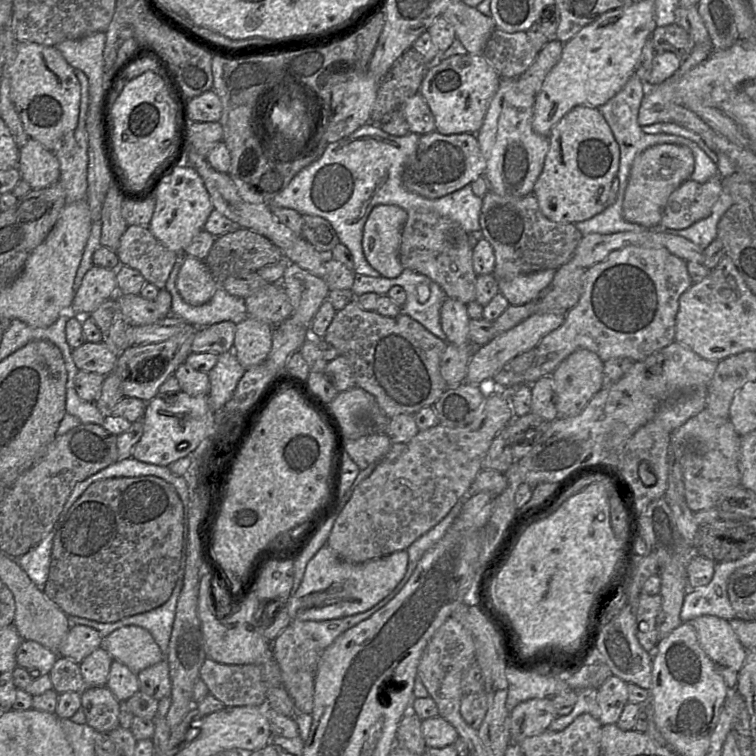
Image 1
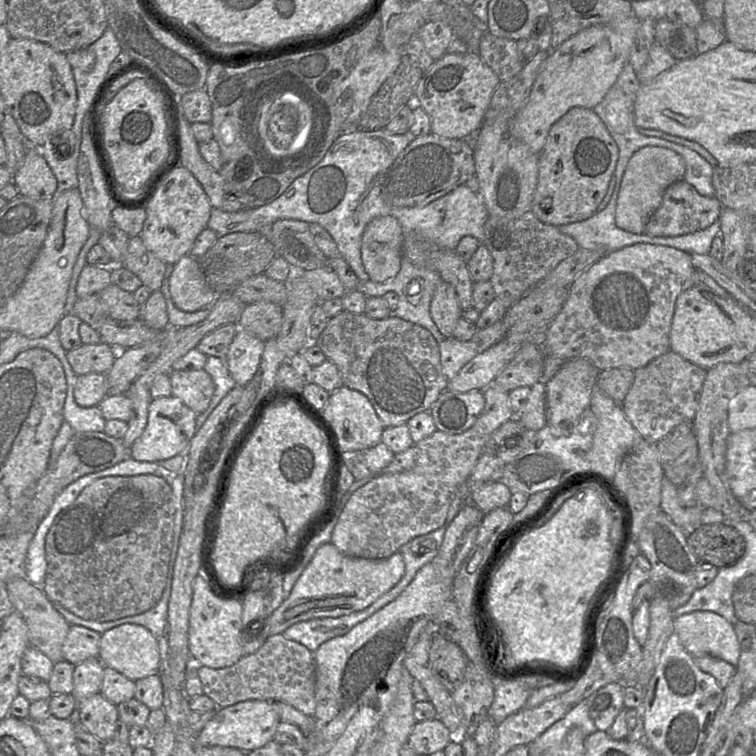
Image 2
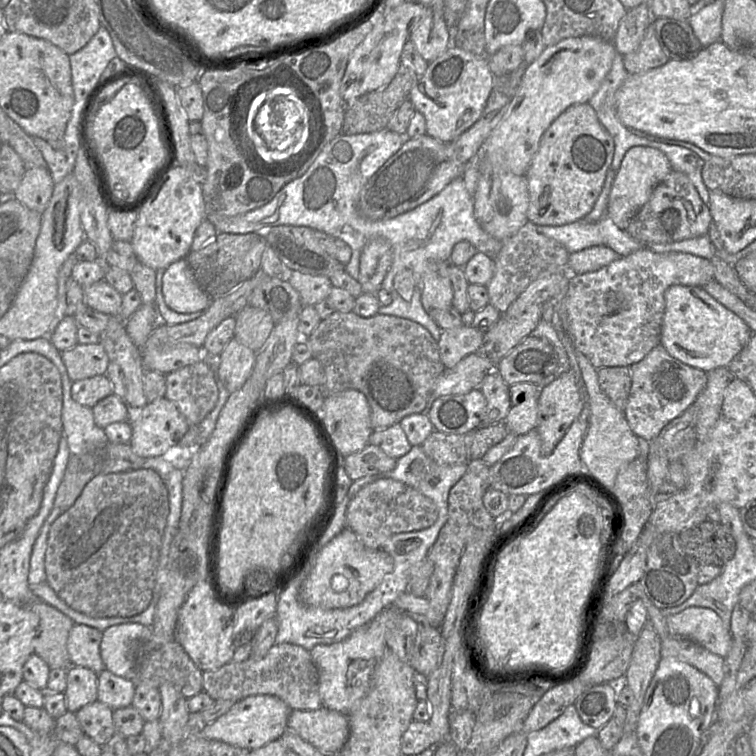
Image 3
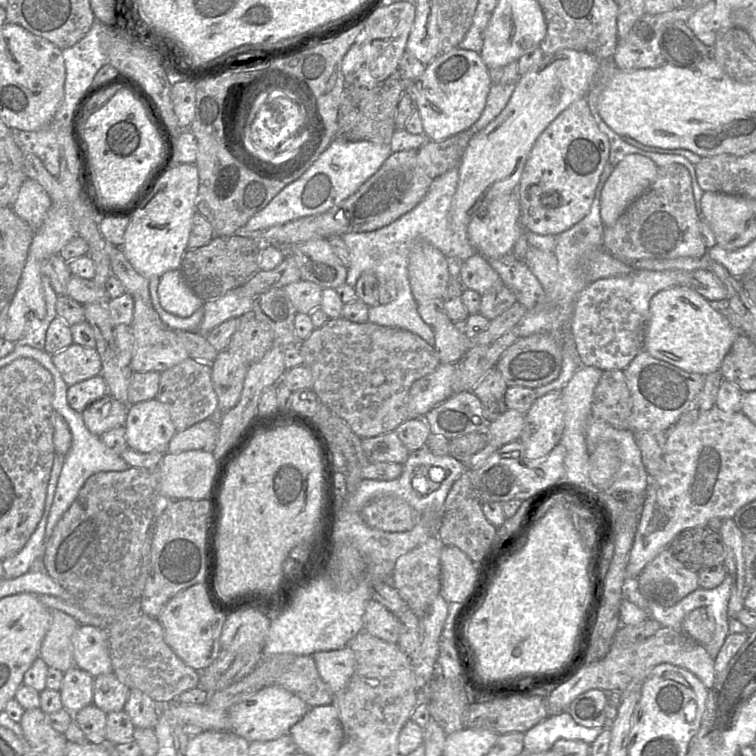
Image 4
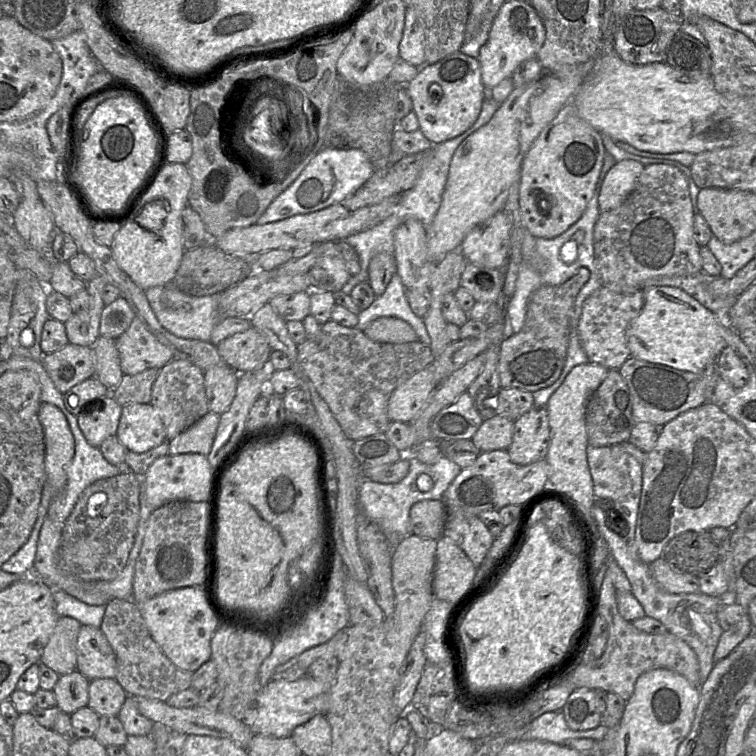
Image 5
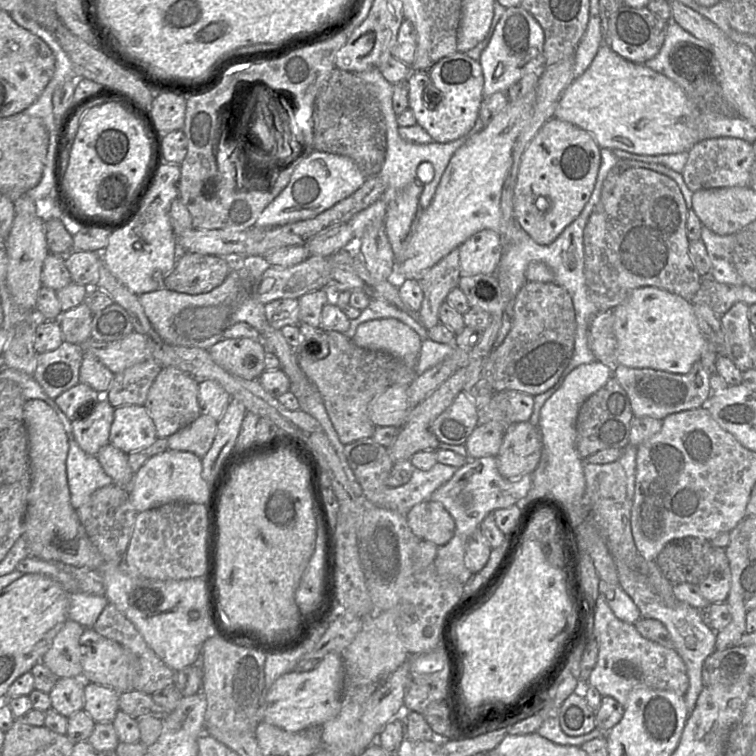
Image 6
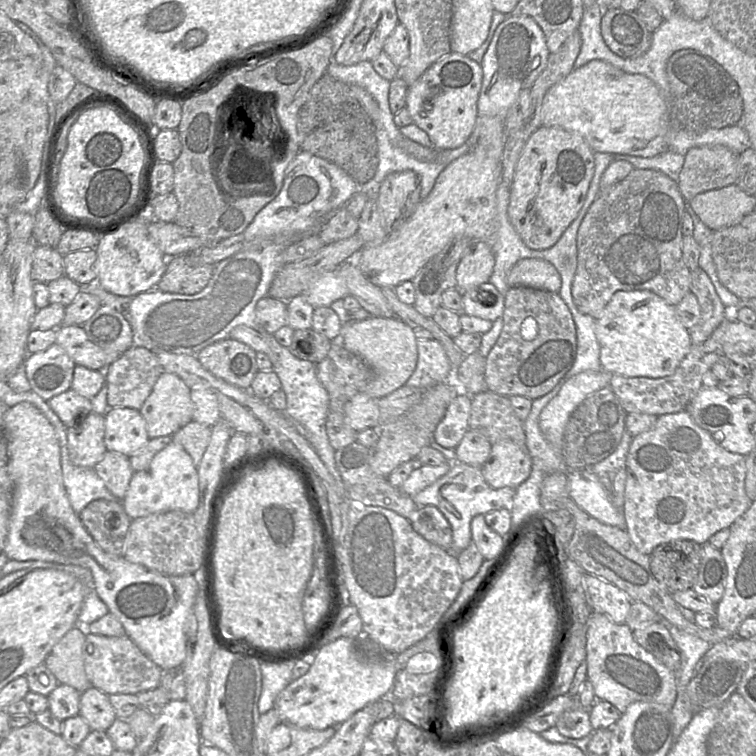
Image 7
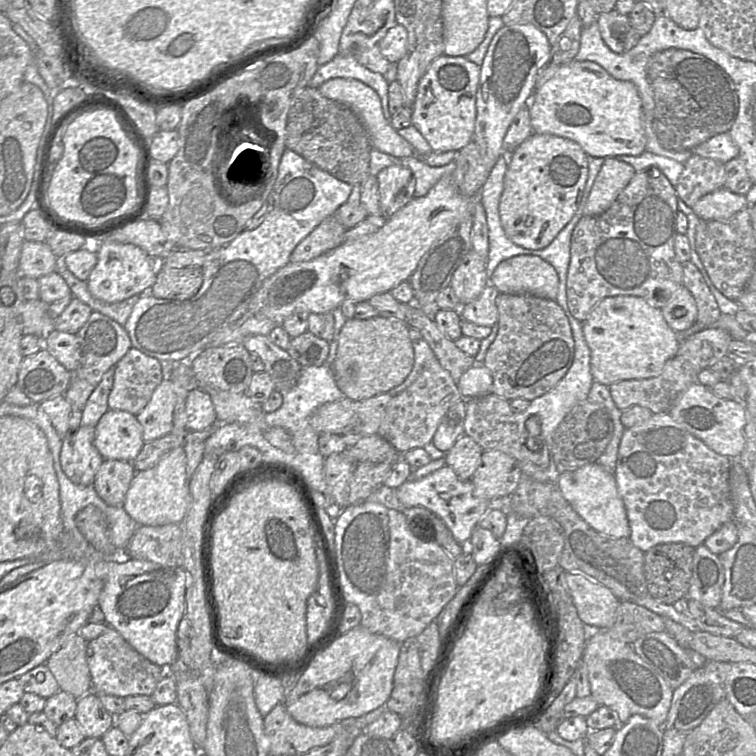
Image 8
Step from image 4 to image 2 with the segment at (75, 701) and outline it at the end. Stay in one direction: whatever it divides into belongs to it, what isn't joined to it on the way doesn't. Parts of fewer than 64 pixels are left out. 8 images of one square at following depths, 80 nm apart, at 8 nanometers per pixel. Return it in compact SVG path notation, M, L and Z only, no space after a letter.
M99 657L87 659L75 666L74 688L71 694L78 703L82 699L100 692L105 668Z

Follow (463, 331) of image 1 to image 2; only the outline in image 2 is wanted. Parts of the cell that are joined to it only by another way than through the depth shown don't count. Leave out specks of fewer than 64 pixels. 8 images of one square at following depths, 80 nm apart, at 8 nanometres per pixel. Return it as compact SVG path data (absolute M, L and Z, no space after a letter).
M441 280L431 299L430 315L445 338L453 337L456 322L462 317L462 312L454 288Z

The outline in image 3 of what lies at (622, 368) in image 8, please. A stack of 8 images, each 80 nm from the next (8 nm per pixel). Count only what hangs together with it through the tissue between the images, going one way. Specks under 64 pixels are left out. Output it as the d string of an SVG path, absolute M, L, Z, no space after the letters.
M672 285L665 291L664 299L660 345L675 359L706 373L727 367L753 334L740 317L701 287Z

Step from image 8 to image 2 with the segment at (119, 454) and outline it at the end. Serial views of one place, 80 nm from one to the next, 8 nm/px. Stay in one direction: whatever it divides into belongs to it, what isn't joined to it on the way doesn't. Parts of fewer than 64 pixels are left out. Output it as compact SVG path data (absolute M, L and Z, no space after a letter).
M175 396L152 399L147 425L130 448L132 458L142 462L161 462L184 454L198 430L197 417L197 413Z

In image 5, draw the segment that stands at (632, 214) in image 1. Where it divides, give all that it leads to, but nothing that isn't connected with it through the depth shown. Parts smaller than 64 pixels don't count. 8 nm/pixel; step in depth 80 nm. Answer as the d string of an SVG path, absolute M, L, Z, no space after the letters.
M636 160L616 163L606 174L598 196L599 210L606 212L617 208L635 188L644 165Z

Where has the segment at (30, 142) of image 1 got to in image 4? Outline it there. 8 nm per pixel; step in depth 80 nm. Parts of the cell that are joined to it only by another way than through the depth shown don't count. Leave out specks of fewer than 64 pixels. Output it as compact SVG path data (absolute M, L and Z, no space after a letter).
M26 178L12 208L34 231L37 231L51 205L52 201L44 188L35 180Z

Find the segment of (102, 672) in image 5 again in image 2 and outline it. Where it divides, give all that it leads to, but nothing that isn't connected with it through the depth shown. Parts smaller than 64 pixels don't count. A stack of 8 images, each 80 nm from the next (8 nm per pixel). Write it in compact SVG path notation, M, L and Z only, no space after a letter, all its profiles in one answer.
M71 625L63 644L63 658L77 666L81 662L99 657L101 634L80 625Z

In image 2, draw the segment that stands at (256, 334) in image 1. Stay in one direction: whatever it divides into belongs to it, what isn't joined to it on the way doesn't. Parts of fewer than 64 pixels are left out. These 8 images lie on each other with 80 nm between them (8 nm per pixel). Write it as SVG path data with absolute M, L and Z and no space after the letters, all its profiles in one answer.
M240 329L235 334L224 360L236 385L247 385L257 373L265 342Z

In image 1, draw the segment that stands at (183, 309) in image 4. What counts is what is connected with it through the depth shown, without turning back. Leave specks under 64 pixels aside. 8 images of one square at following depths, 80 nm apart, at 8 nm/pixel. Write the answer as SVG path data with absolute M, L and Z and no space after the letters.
M184 255L176 278L176 288L187 304L200 306L208 302L218 286L204 261Z

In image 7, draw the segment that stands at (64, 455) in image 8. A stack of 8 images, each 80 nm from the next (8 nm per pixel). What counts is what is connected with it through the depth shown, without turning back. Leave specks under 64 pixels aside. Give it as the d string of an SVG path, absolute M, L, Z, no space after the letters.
M90 412L83 423L67 431L71 462L79 467L94 468L107 452L105 442L105 415Z

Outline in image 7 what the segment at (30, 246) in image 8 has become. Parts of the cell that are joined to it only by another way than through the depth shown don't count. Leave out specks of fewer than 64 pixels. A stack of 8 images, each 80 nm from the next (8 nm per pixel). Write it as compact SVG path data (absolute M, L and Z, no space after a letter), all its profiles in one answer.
M37 245L33 253L32 279L49 283L65 275L63 258L57 249Z

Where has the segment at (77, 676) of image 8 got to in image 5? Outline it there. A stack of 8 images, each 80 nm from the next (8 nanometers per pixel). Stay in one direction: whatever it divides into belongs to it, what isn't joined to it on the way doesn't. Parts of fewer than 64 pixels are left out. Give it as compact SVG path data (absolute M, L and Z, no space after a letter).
M60 616L40 657L40 663L60 676L77 669L77 638L82 624L75 618Z

